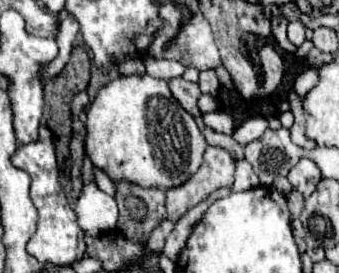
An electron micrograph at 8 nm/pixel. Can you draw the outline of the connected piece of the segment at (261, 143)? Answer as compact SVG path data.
M266 129L266 133L248 143L244 147L246 161L252 163L256 175L260 177L260 183L270 187L274 177L288 175L288 171L306 155L302 147L292 143L290 131L280 129Z

